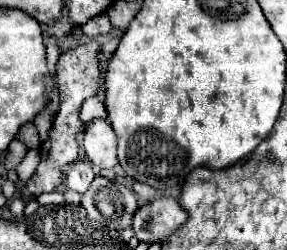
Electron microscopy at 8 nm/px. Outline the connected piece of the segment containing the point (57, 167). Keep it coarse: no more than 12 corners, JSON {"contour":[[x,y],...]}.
{"contour":[[76,44],[56,62],[60,108],[32,198],[64,182],[80,154],[80,106],[102,88],[100,44]]}

